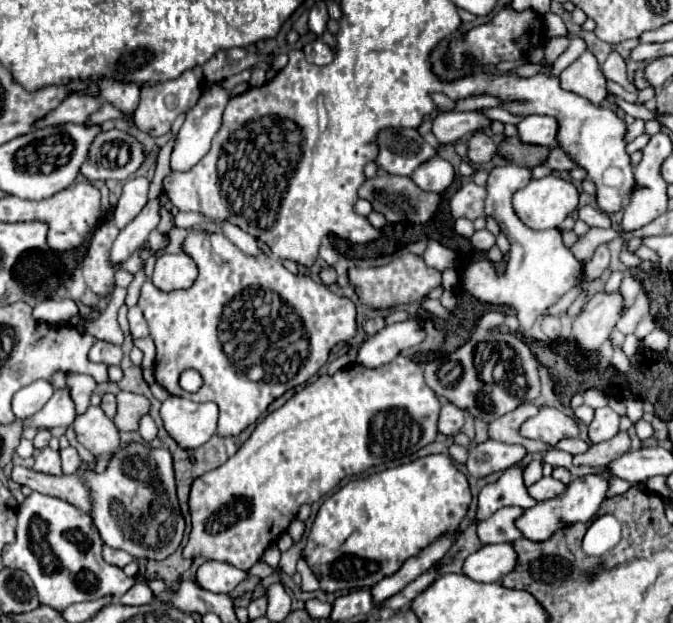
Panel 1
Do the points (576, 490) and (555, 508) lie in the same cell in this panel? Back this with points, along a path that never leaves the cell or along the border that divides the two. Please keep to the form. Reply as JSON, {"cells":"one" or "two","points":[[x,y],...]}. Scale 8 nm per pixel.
{"cells":"one","points":[[567,504]]}

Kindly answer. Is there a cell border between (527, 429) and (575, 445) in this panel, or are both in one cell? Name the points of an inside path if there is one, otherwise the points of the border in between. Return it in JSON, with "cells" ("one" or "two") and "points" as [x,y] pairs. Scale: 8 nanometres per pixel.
{"cells":"two","points":[[554,446],[563,439],[578,436]]}

